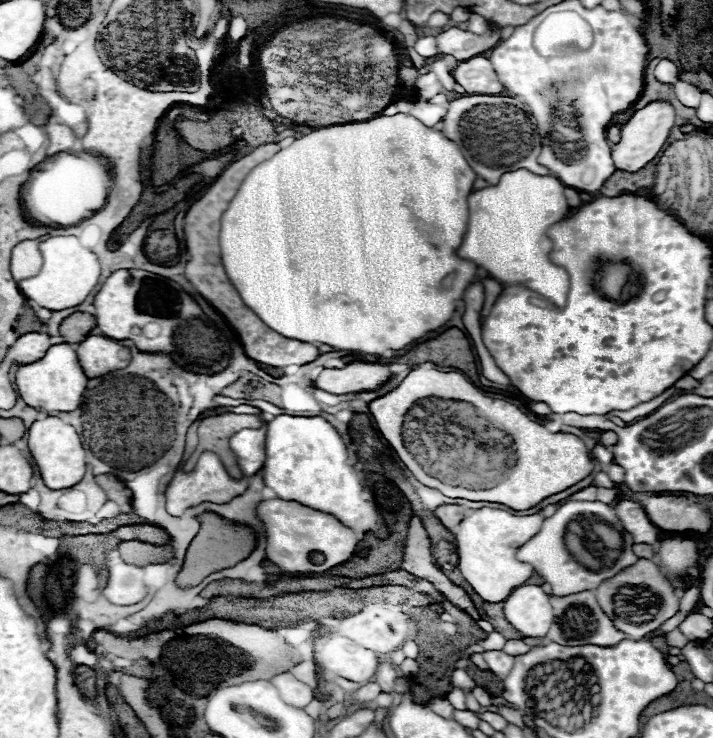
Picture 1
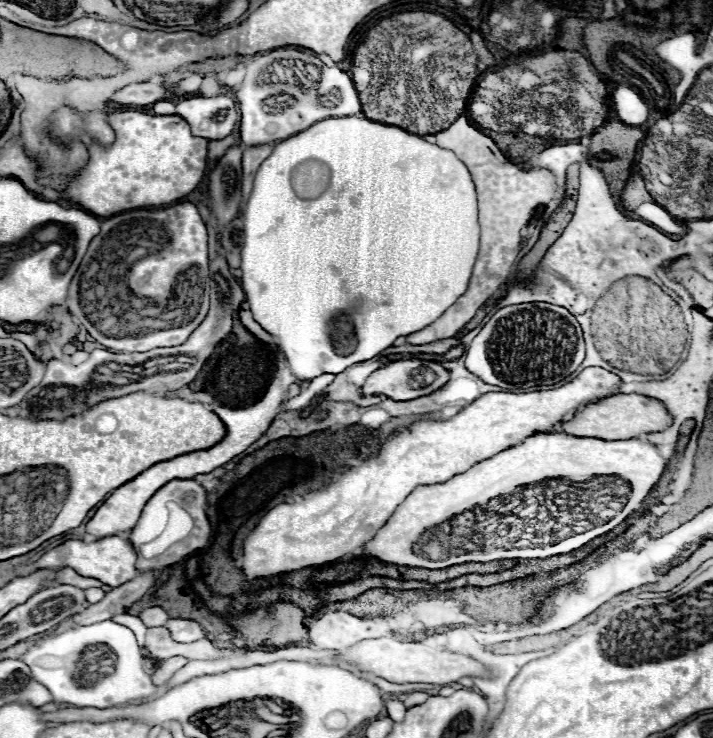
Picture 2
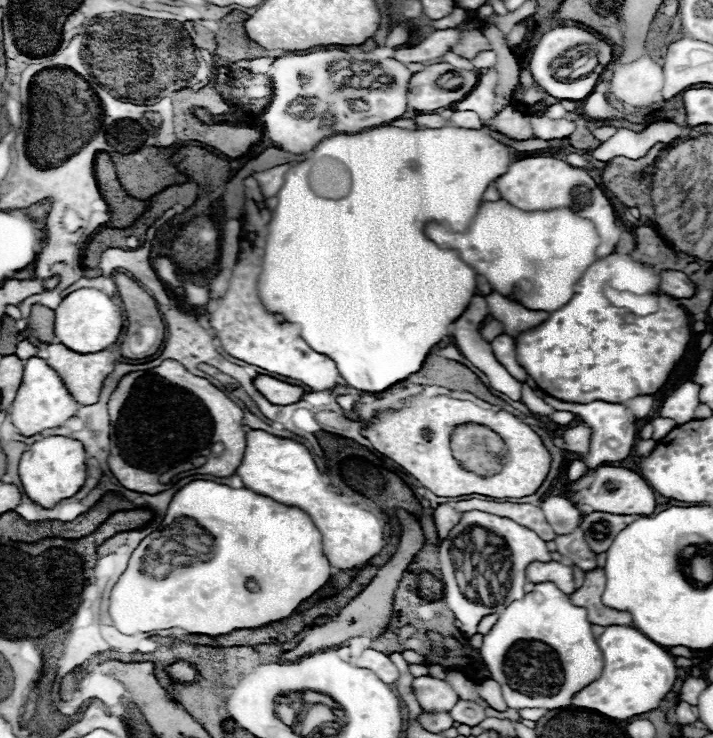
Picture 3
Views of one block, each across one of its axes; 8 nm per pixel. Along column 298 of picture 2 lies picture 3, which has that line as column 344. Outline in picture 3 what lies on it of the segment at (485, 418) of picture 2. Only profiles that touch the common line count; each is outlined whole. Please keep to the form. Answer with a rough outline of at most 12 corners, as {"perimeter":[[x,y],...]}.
{"perimeter":[[246,432],[244,486],[304,510],[338,570],[384,546],[382,522],[324,482],[308,448]]}

